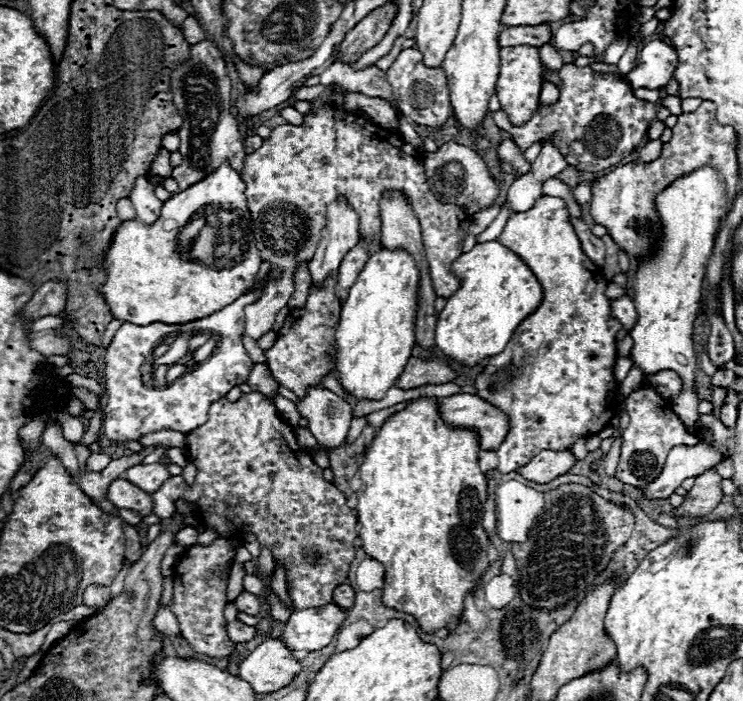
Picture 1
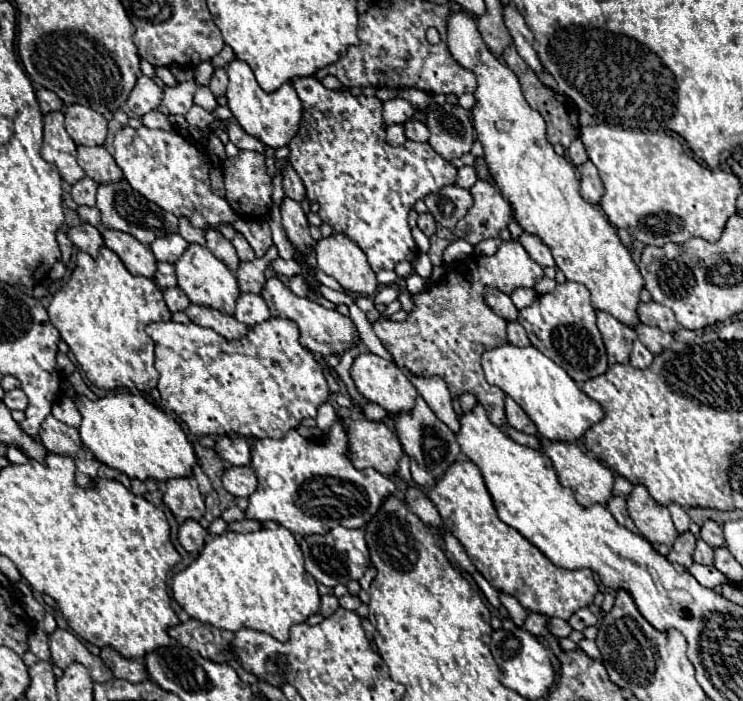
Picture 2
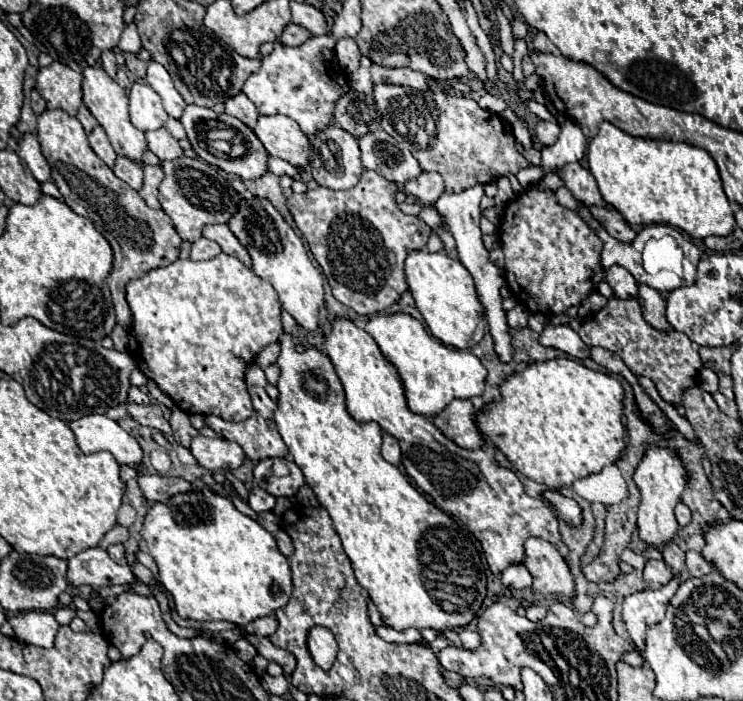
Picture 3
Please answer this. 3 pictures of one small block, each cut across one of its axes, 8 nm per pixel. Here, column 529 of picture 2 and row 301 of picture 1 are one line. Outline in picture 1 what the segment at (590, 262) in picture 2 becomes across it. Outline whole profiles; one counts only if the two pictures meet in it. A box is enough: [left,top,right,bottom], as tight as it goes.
[100,164,260,324]

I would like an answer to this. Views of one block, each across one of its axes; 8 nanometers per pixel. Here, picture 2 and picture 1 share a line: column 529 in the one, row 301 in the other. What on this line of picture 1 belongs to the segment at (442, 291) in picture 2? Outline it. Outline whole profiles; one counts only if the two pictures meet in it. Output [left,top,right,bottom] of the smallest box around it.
[242,98,470,340]

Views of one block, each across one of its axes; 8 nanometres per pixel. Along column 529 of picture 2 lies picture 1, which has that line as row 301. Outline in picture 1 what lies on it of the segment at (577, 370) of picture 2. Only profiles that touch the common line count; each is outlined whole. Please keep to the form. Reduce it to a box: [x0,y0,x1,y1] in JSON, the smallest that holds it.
[266,272,340,396]

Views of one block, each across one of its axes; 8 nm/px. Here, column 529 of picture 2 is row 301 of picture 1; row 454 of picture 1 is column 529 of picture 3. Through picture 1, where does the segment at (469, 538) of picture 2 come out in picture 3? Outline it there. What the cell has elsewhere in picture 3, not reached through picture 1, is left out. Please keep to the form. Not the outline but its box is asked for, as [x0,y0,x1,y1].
[324,318,562,574]

